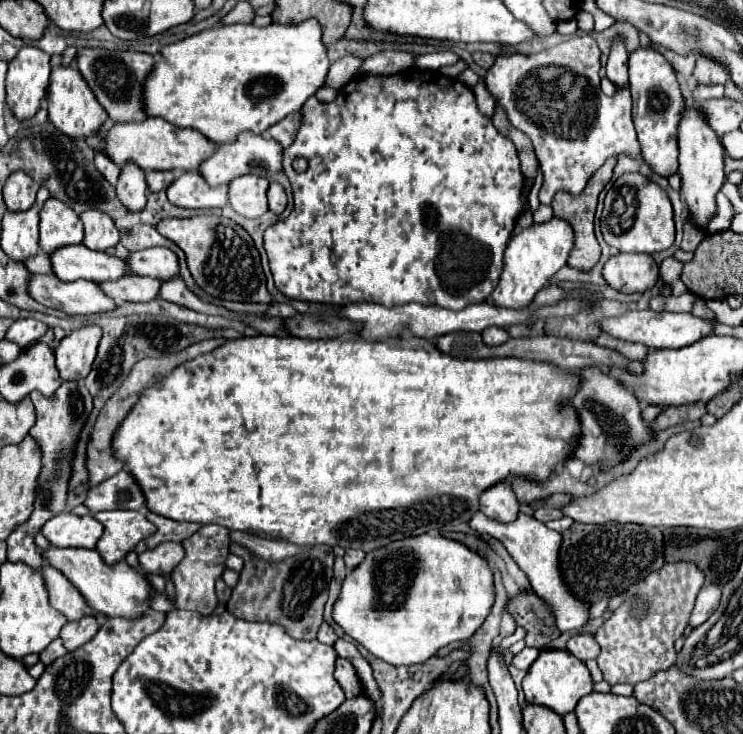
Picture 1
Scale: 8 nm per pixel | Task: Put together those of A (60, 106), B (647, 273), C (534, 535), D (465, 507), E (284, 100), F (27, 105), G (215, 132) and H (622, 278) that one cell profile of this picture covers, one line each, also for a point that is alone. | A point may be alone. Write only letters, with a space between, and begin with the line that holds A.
A
B H
C
D
E G
F

